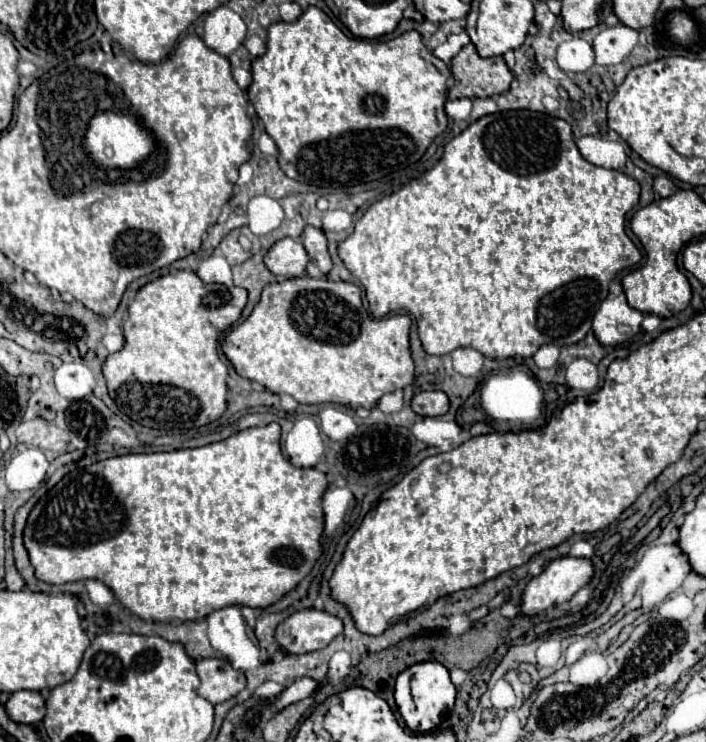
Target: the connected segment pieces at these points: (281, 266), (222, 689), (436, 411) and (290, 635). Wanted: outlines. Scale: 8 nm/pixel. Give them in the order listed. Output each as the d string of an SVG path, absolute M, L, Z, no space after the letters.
M293 238L277 240L265 254L265 266L279 278L293 278L305 274L309 256L301 242Z
M199 658L195 670L201 680L197 694L207 698L211 704L225 702L245 688L245 674L235 670L223 658Z
M441 390L417 392L411 400L411 408L419 416L443 416L449 410L449 400L447 394Z
M311 608L311 610L299 610L289 618L285 618L277 626L275 638L283 652L307 654L323 650L341 632L343 624L337 616Z

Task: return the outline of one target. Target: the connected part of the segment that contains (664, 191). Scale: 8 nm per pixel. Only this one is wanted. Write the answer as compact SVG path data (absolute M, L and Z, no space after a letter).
M657 176L655 182L653 182L653 190L655 190L661 198L667 198L667 196L671 196L671 194L675 192L675 186L673 186L673 182L671 182L667 176Z

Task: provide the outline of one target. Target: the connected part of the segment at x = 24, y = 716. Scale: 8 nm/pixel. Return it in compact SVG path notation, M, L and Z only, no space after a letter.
M13 692L5 704L7 716L19 724L33 724L45 716L45 700L39 692Z

